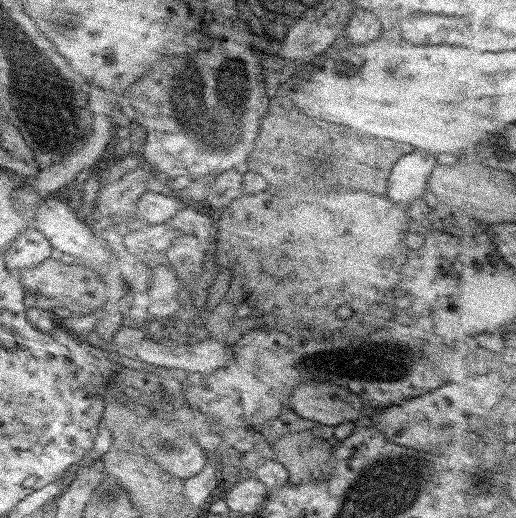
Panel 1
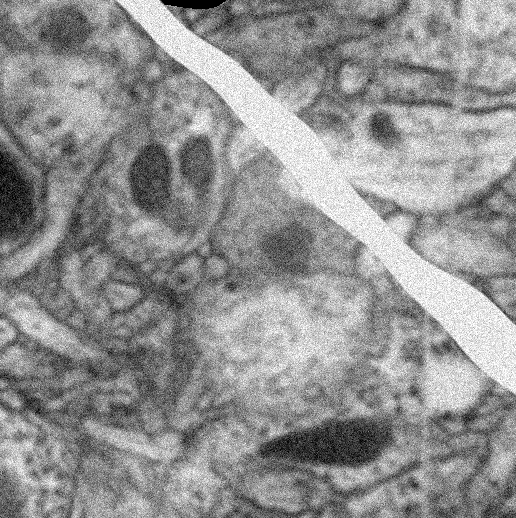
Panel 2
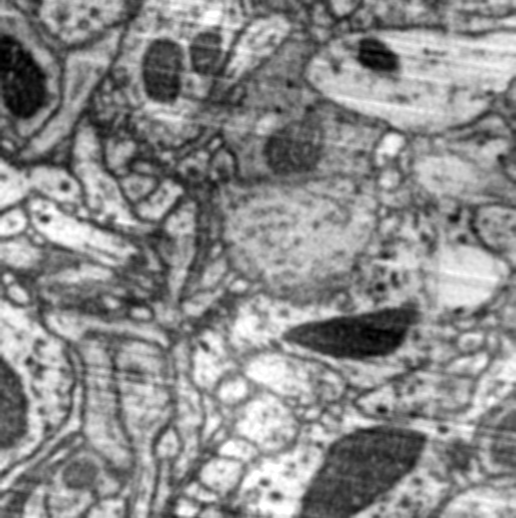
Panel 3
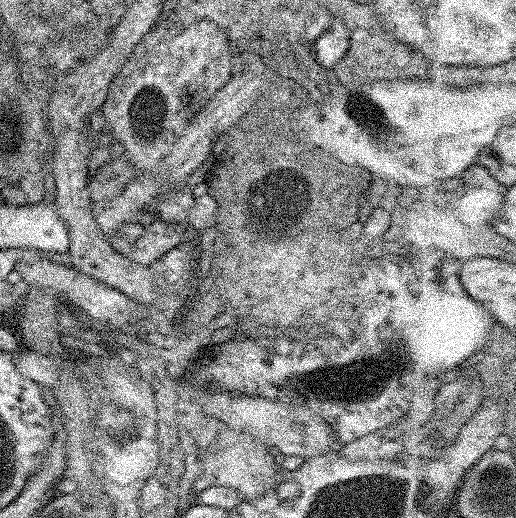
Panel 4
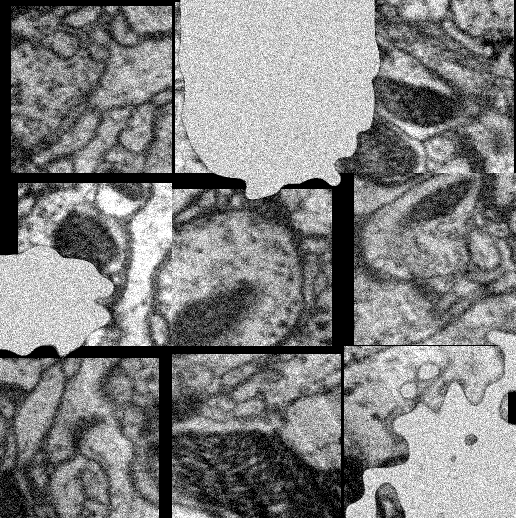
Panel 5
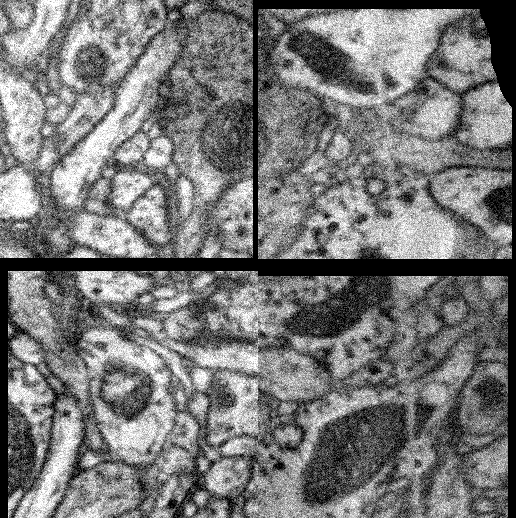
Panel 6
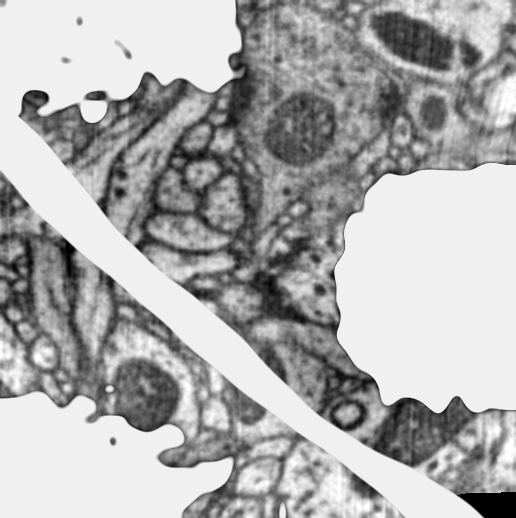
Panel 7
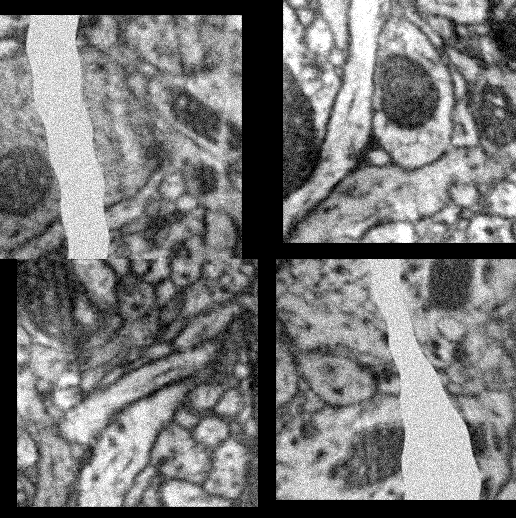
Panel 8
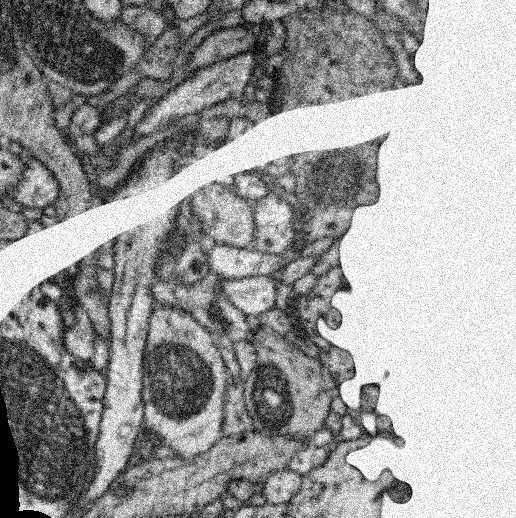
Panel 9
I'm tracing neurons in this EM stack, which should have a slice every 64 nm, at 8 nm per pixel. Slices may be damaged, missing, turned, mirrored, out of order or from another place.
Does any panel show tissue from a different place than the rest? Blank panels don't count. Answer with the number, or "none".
5

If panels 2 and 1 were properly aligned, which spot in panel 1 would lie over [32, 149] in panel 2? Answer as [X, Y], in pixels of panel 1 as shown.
[73, 59]

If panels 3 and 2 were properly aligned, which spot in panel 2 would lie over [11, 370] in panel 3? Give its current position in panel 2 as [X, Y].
[11, 471]

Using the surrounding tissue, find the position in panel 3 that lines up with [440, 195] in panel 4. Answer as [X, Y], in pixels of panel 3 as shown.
[455, 143]

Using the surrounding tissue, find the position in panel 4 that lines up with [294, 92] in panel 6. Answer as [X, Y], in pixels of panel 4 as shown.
[344, 159]

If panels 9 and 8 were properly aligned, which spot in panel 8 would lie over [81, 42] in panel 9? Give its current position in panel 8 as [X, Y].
[71, 305]

